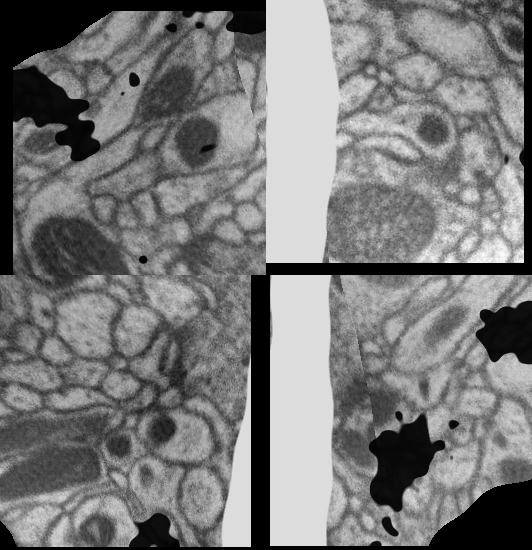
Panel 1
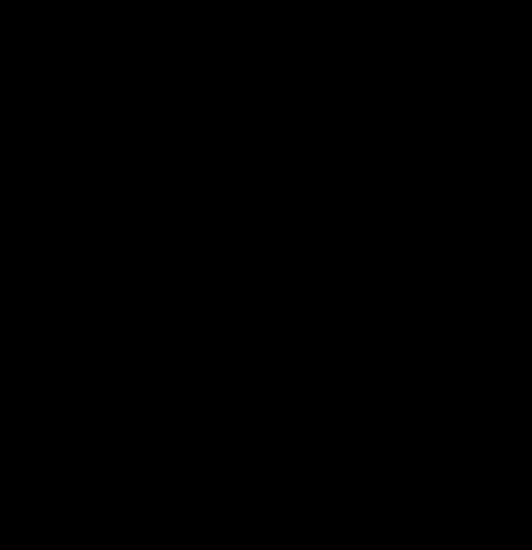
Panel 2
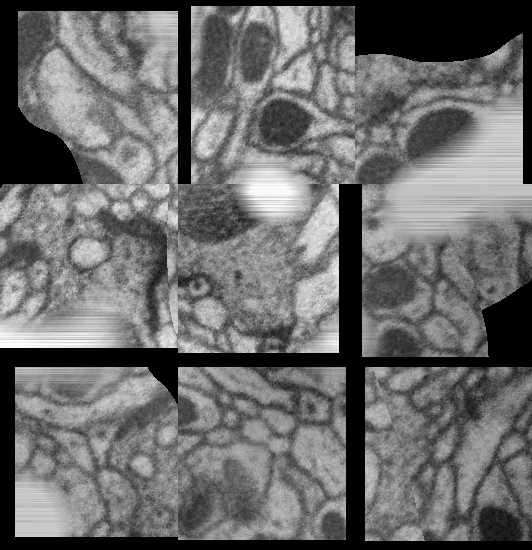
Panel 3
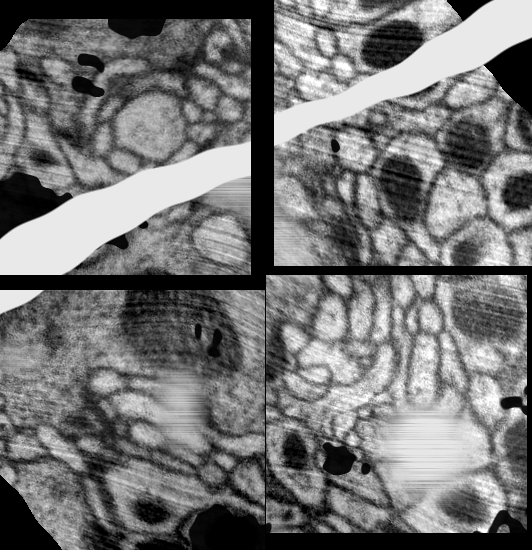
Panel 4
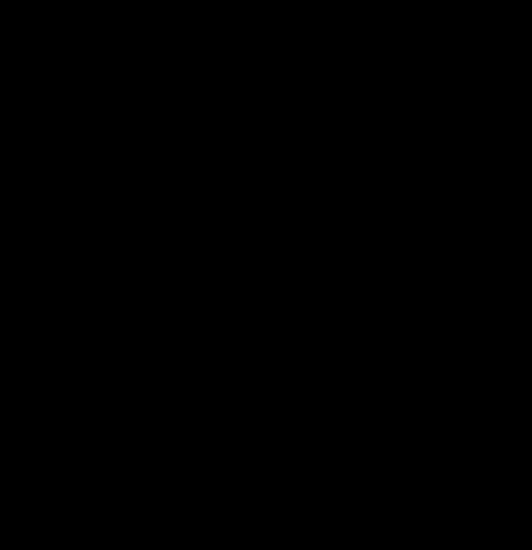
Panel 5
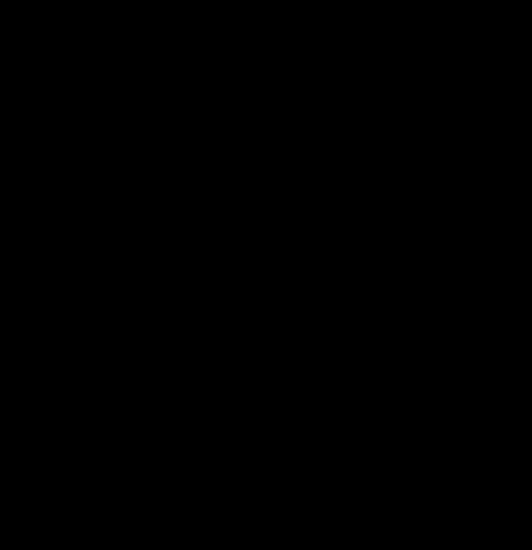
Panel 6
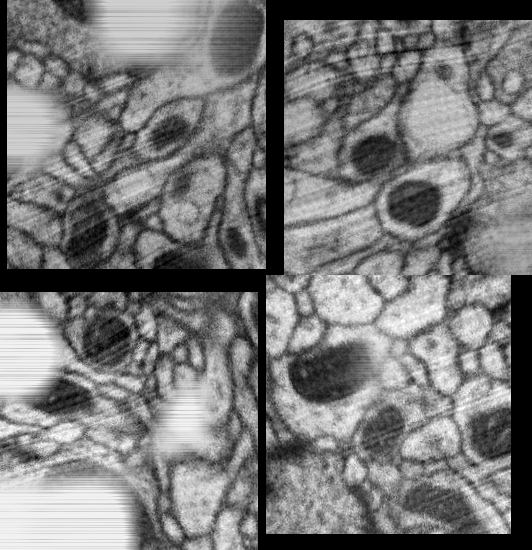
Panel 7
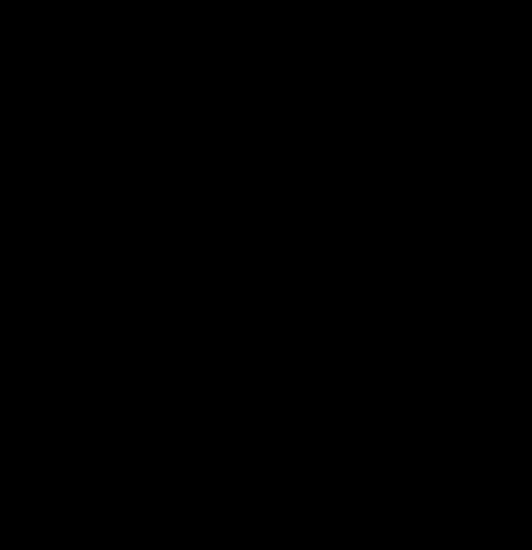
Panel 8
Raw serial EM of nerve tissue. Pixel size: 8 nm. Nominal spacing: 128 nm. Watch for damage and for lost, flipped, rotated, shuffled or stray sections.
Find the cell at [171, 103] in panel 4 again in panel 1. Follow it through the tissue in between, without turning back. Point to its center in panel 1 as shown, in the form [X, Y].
[429, 340]

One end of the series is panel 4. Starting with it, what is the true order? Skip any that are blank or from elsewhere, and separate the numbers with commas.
4, 3, 7, 1

